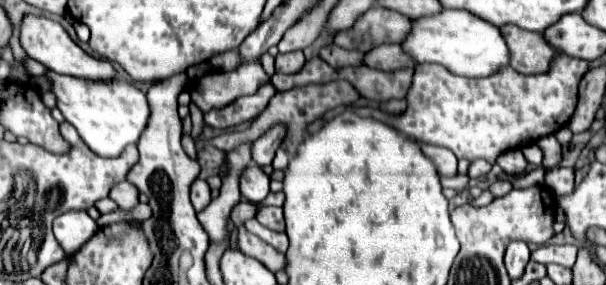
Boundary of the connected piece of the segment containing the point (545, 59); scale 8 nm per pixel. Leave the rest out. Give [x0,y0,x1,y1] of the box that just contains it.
[500,25,560,75]

